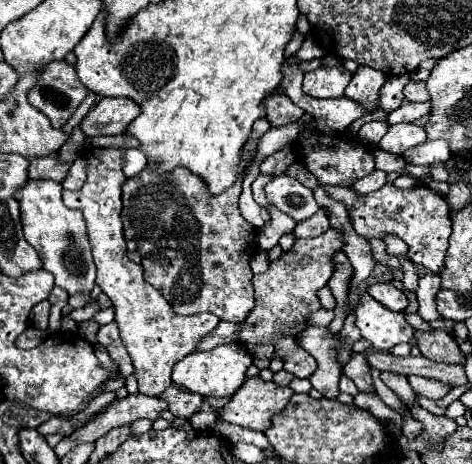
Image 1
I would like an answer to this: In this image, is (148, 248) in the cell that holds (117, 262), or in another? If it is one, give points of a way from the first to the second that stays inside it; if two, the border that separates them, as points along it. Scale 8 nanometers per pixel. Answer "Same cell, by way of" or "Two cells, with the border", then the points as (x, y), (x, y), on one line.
Two cells, with the border (141, 264), (145, 280), (155, 290), (159, 290), (163, 298), (167, 299), (174, 313), (181, 316), (192, 315)

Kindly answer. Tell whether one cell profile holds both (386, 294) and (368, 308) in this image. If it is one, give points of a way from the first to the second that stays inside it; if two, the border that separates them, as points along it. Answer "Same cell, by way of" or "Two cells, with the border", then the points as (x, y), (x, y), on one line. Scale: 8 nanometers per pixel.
Two cells, with the border (366, 293), (369, 296), (371, 296), (371, 298), (377, 300), (377, 302), (380, 302), (385, 308), (388, 308), (393, 312), (403, 313)

